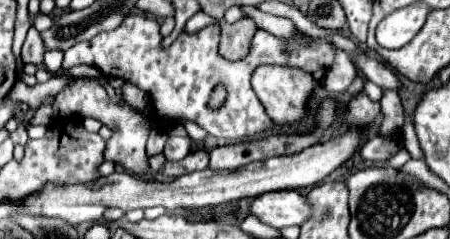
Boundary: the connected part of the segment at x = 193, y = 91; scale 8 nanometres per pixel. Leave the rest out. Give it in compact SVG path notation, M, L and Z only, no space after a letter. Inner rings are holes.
M143 18L143 24L137 30L129 32L107 32L105 52L65 52L63 54L63 70L69 70L79 64L97 66L105 76L119 76L127 82L133 82L141 90L149 92L153 98L153 112L159 120L195 120L201 128L205 128L211 136L227 136L229 142L243 142L249 138L259 138L271 134L271 118L265 114L259 98L251 88L251 74L259 64L281 64L305 70L313 76L321 76L333 64L333 48L325 42L315 40L315 44L299 44L295 40L281 40L267 30L257 30L251 40L249 55L237 62L227 62L217 54L219 44L219 26L205 26L195 34L181 34L171 48L163 50L159 34L159 24L151 18ZM287 46L289 54L281 48ZM217 84L225 84L227 102L221 110L211 110L207 106L209 96ZM169 90L173 90L173 98L169 98Z

